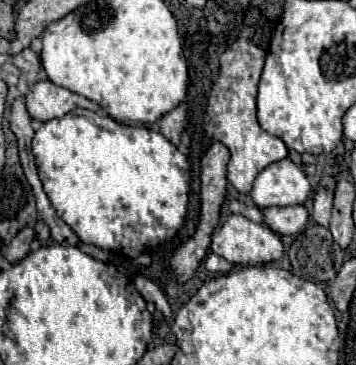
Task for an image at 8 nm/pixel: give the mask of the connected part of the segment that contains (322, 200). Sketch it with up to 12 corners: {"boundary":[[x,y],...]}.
{"boundary":[[318,188],[314,194],[312,220],[328,228],[332,194]]}

